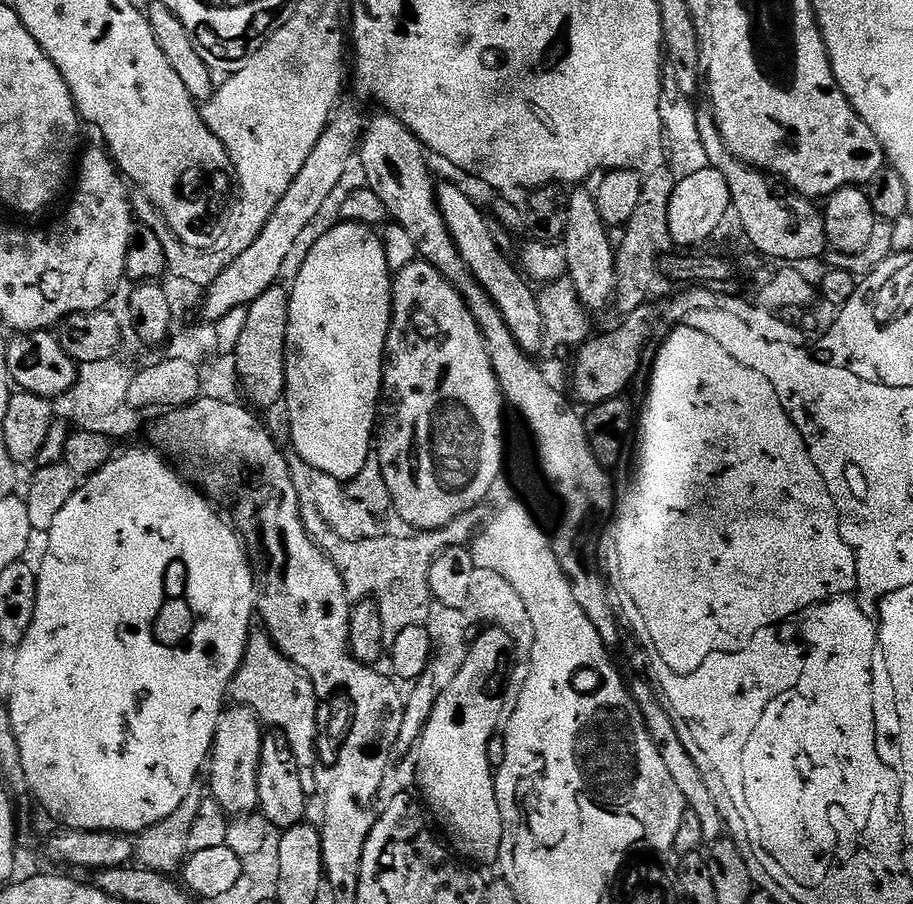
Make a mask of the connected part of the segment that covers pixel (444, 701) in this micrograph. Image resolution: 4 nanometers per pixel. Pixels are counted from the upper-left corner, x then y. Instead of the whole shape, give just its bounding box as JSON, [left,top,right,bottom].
[414,626,512,866]

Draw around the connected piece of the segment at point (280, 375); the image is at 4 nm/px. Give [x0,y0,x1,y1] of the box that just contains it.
[234,286,288,408]

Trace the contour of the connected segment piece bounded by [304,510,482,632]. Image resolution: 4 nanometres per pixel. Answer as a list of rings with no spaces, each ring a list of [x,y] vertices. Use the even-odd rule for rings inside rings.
[[[473,510],[470,512],[464,512],[458,518],[454,518],[454,522],[452,524],[447,524],[445,528],[433,528],[431,530],[420,530],[415,534],[408,534],[412,536],[372,536],[369,538],[363,538],[361,540],[352,540],[346,541],[339,537],[338,534],[334,532],[330,525],[326,523],[321,523],[320,518],[315,516],[313,513],[309,513],[308,517],[304,519],[304,525],[306,526],[306,530],[311,534],[312,539],[316,541],[317,544],[320,545],[322,551],[326,553],[330,559],[334,562],[334,566],[340,572],[342,576],[342,582],[346,586],[346,590],[348,591],[349,597],[352,598],[371,598],[379,603],[380,613],[382,614],[382,622],[388,620],[388,628],[392,628],[392,632],[396,632],[396,628],[400,628],[400,604],[404,604],[404,624],[408,626],[414,626],[415,624],[424,624],[428,619],[428,605],[432,603],[432,591],[428,589],[428,583],[430,582],[430,566],[434,562],[434,558],[437,556],[439,552],[442,550],[446,550],[447,548],[459,548],[461,546],[467,545],[469,541],[475,537],[478,529],[481,527],[482,519],[480,520],[479,511]]]

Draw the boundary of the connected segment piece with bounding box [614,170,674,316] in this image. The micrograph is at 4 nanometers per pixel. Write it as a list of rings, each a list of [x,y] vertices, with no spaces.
[[[660,170],[654,176],[645,176],[643,179],[638,206],[624,226],[625,239],[616,251],[614,304],[615,307],[618,306],[621,315],[628,315],[647,303],[648,292],[658,278],[658,262],[673,249],[668,216],[669,200],[672,196],[672,176],[666,170]]]

